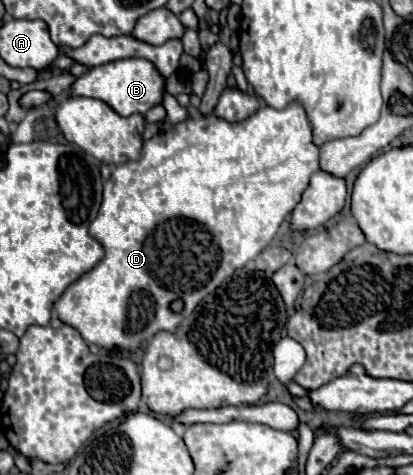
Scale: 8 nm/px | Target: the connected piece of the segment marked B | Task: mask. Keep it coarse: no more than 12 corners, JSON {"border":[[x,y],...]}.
{"border":[[144,59],[92,67],[70,93],[144,115],[166,79]]}

